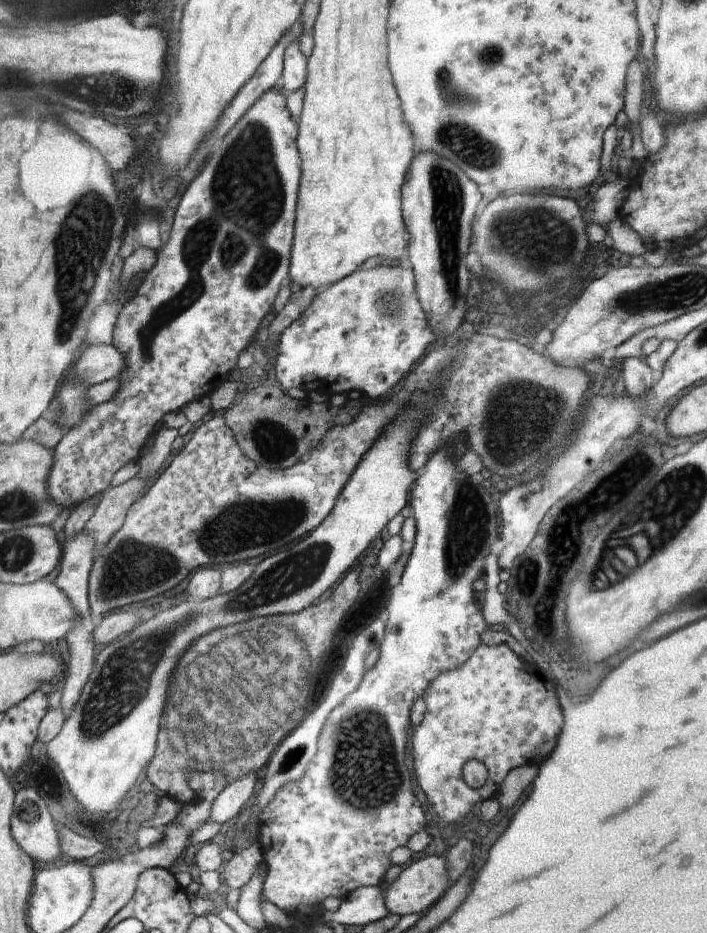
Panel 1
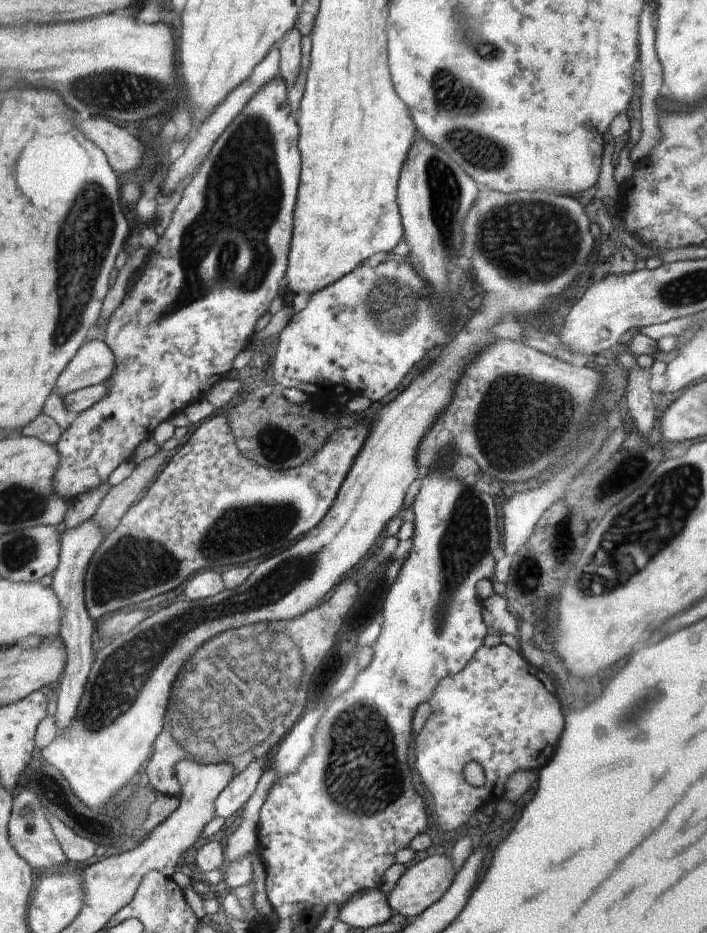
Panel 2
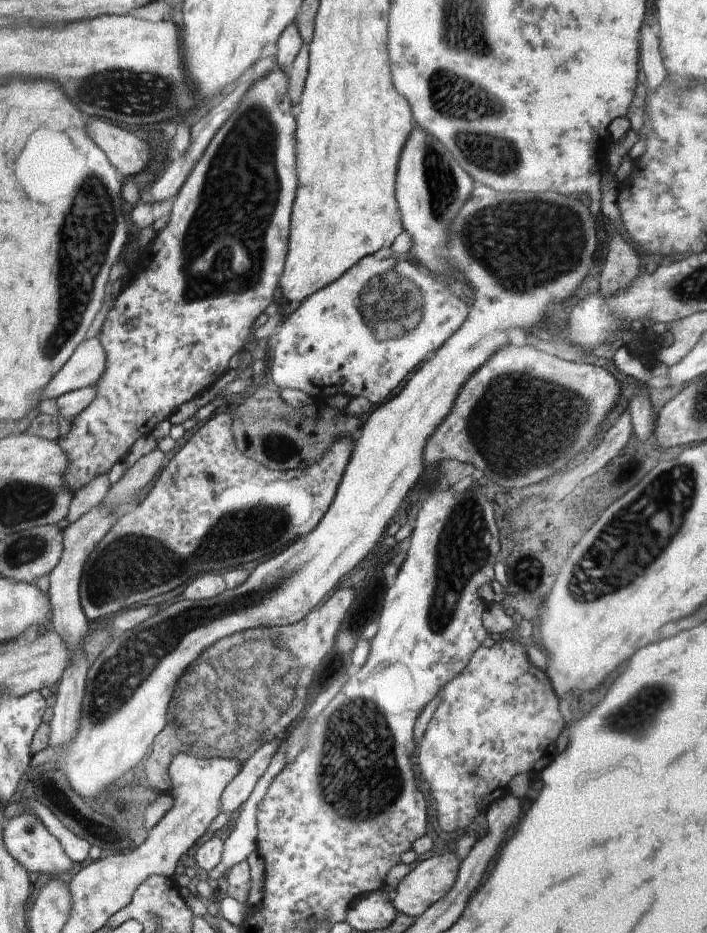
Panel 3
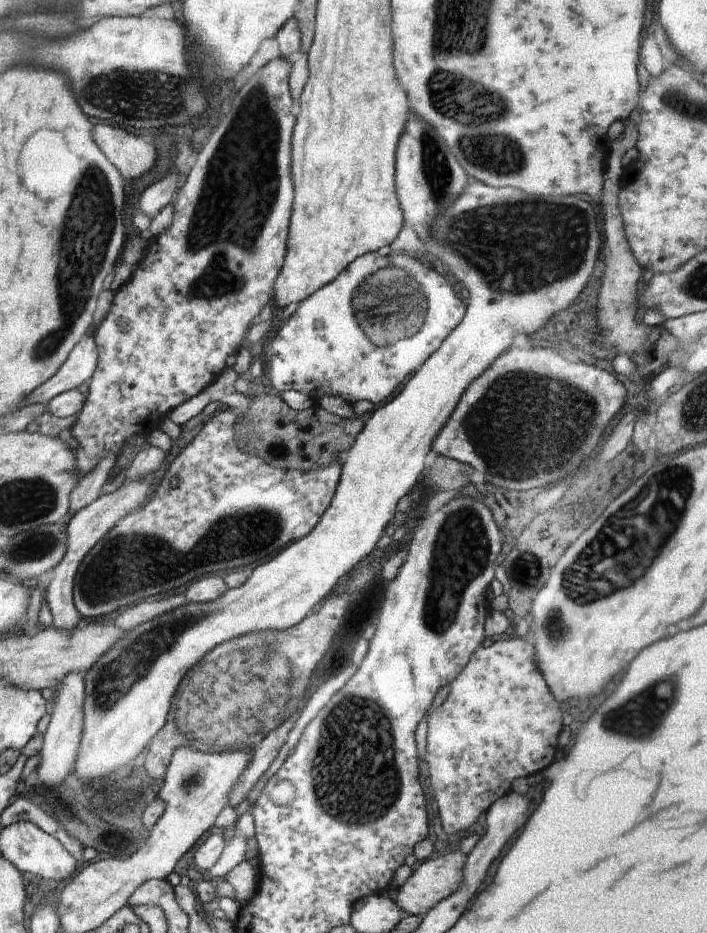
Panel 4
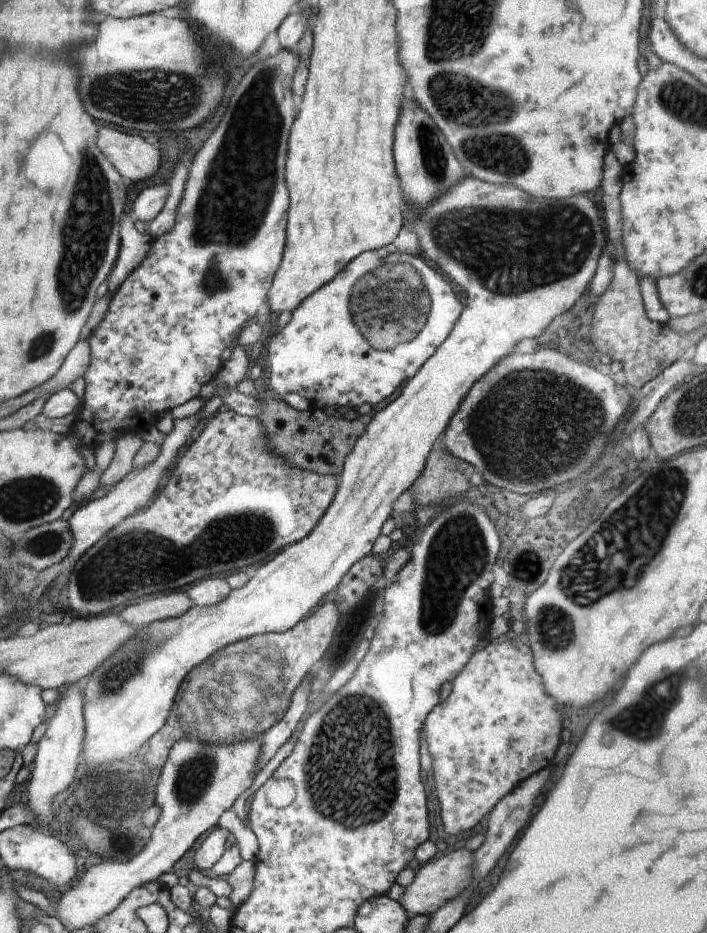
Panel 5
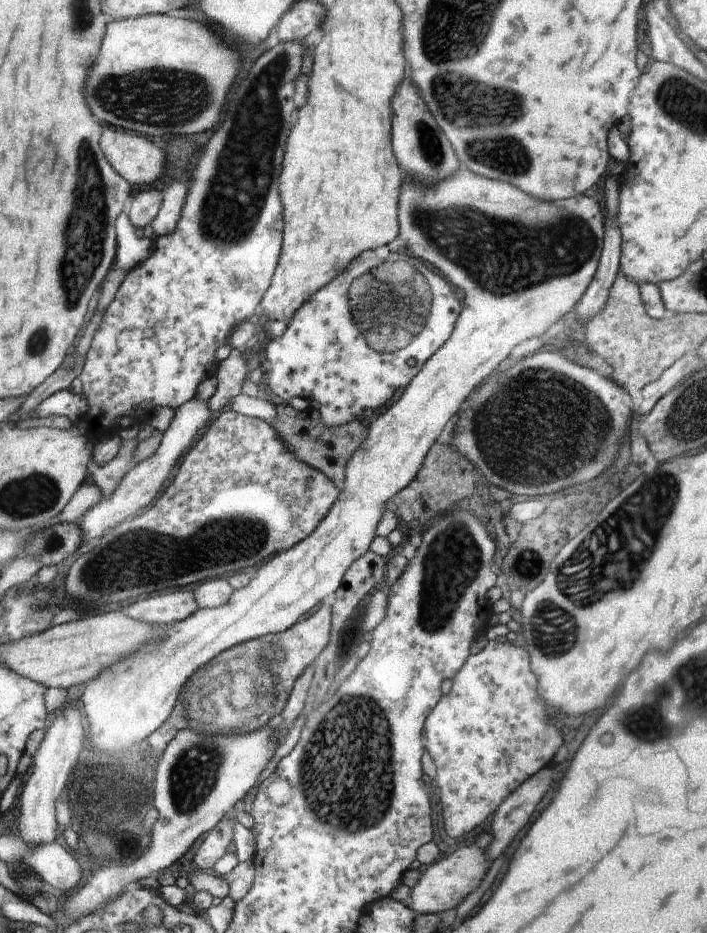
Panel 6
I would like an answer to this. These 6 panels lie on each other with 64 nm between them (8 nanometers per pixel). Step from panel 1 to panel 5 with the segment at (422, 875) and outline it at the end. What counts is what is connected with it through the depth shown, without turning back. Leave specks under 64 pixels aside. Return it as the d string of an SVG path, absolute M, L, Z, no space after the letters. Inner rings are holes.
M456 849L446 856L424 863L416 873L412 884L407 886L402 898L402 906L410 915L433 915L441 906L459 897L475 880L473 866L475 865L474 851Z

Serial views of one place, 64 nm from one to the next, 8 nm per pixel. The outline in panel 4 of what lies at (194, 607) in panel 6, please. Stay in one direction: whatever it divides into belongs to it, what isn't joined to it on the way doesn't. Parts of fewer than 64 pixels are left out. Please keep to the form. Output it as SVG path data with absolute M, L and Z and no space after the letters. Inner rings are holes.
M184 593L164 598L164 600L146 600L146 602L140 602L136 606L126 608L114 622L120 628L128 631L138 626L138 624L142 624L142 622L158 618L163 614L176 610L178 607L184 606L187 602L188 600Z

